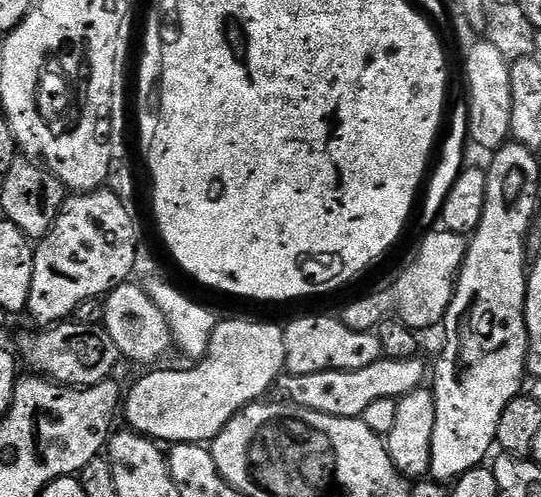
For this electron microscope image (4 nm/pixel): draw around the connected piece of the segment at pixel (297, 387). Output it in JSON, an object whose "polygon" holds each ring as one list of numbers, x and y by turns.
{"polygon":[[386,358,373,362,361,370,321,370,321,374,284,375,281,385,287,391,286,399,292,404,317,410,330,416,362,417,370,404,377,398,398,398,409,394,428,379,429,368,422,364,422,359,388,360]]}

